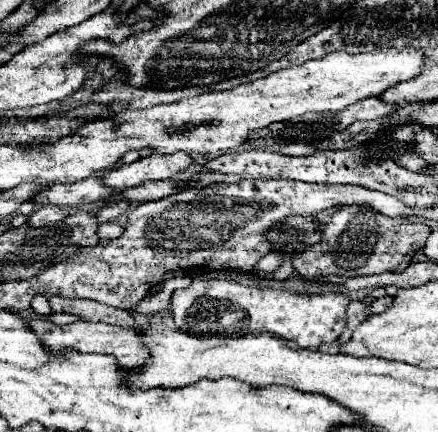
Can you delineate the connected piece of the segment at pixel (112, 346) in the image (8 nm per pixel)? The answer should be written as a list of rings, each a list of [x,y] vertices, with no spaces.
[[[28,320],[28,324],[34,328],[34,334],[40,334],[40,342],[44,342],[44,346],[48,350],[80,350],[80,352],[94,352],[94,354],[110,354],[116,358],[120,370],[132,370],[144,364],[144,360],[148,358],[148,350],[142,346],[142,336],[136,330],[126,330],[126,328],[118,328],[112,324],[92,324],[92,322],[74,322],[74,324],[66,324],[66,326],[52,326],[46,320]]]

